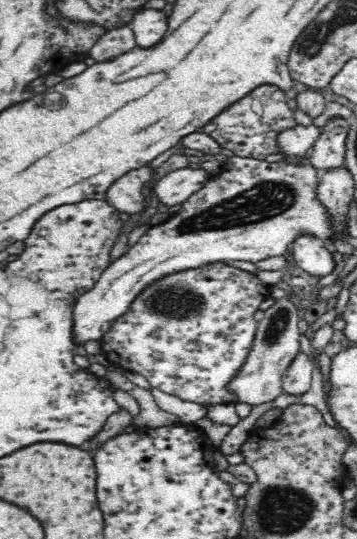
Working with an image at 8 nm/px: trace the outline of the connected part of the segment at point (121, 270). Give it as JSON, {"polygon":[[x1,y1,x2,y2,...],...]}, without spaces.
{"polygon":[[234,155,223,164,223,169,215,180,205,184,199,192,195,192,187,201,181,203,180,210,166,222,161,222,140,236,139,242,129,246,129,250,115,259,103,271,92,290,83,294,73,309,73,330,71,352,78,354,85,342,98,342,110,332,111,327,134,303,139,294,170,274,182,273,184,270,196,269,203,265,211,265,228,260,246,260,257,263,271,256,281,256,297,232,307,232,319,238,329,239,332,229,330,218,325,207,317,201,313,188,314,174,310,164,296,169,296,166,281,162,267,162,251,158,240,158]]}

